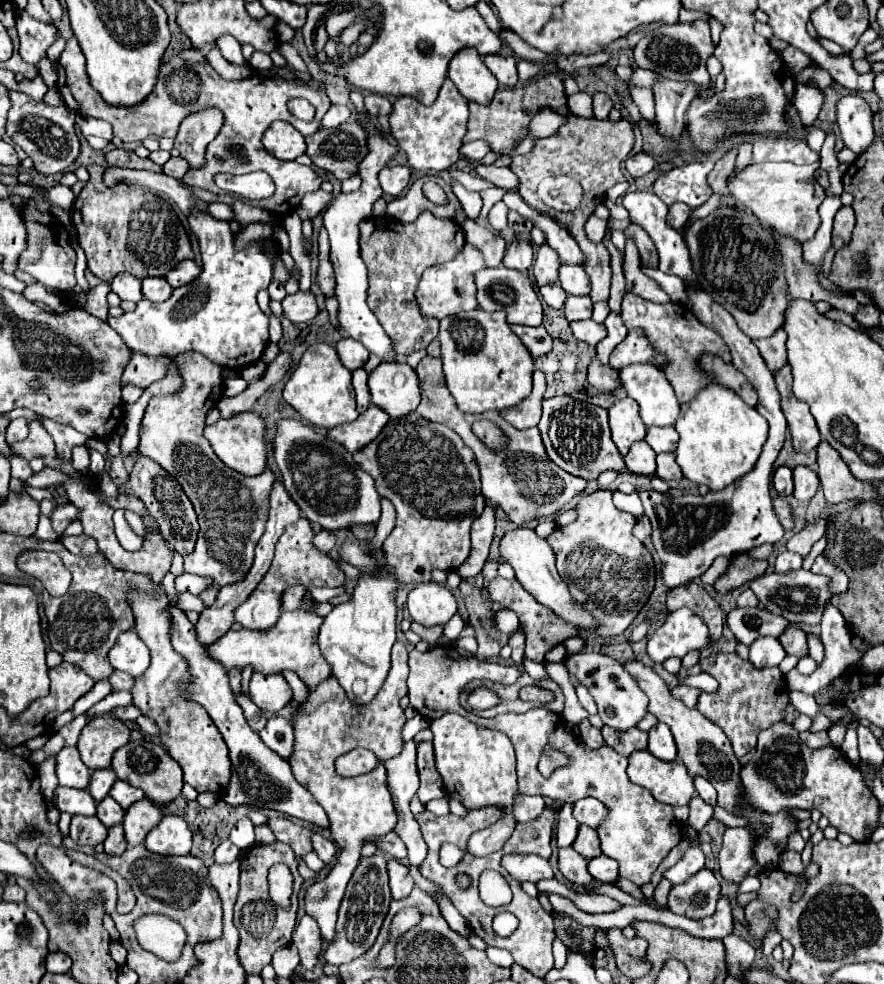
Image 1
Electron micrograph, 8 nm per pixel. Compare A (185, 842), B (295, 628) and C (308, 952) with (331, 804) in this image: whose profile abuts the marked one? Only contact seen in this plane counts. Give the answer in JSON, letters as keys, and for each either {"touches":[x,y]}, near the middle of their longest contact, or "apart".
{"A":"apart","B":{"touches":[319,683]},"C":{"touches":[317,925]}}

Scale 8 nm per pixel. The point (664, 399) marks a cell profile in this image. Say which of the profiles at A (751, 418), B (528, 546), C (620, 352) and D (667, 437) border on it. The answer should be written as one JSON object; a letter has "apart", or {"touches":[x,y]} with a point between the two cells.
{"A":{"touches":[677,415]},"B":"apart","C":{"touches":[640,363]},"D":{"touches":[660,425]}}

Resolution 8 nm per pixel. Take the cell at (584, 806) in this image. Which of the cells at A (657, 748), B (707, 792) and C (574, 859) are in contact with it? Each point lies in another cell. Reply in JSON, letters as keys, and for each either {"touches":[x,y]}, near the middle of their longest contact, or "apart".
{"A":"apart","B":"apart","C":"apart"}

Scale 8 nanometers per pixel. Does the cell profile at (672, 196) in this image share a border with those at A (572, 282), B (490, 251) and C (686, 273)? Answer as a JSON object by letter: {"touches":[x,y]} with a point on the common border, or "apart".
{"A":"apart","B":"apart","C":{"touches":[659,197]}}

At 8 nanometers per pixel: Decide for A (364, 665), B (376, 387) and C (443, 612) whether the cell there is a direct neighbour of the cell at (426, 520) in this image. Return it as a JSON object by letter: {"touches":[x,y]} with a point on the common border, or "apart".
{"A":{"touches":[388,569]},"B":{"touches":[403,416]},"C":{"touches":[422,582]}}

